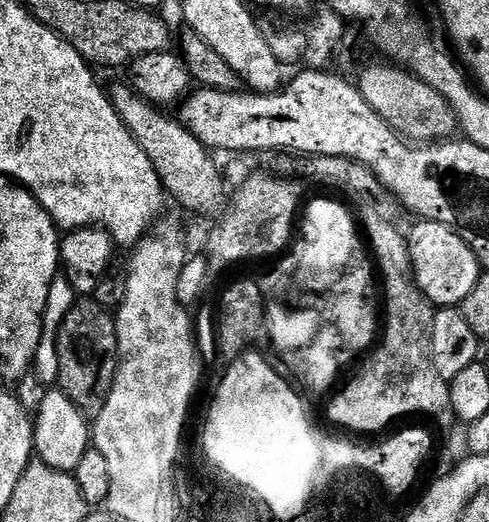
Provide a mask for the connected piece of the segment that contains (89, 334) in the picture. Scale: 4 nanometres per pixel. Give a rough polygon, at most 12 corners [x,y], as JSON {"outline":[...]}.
{"outline":[[84,296],[56,334],[58,388],[104,407],[120,352],[113,311]]}

